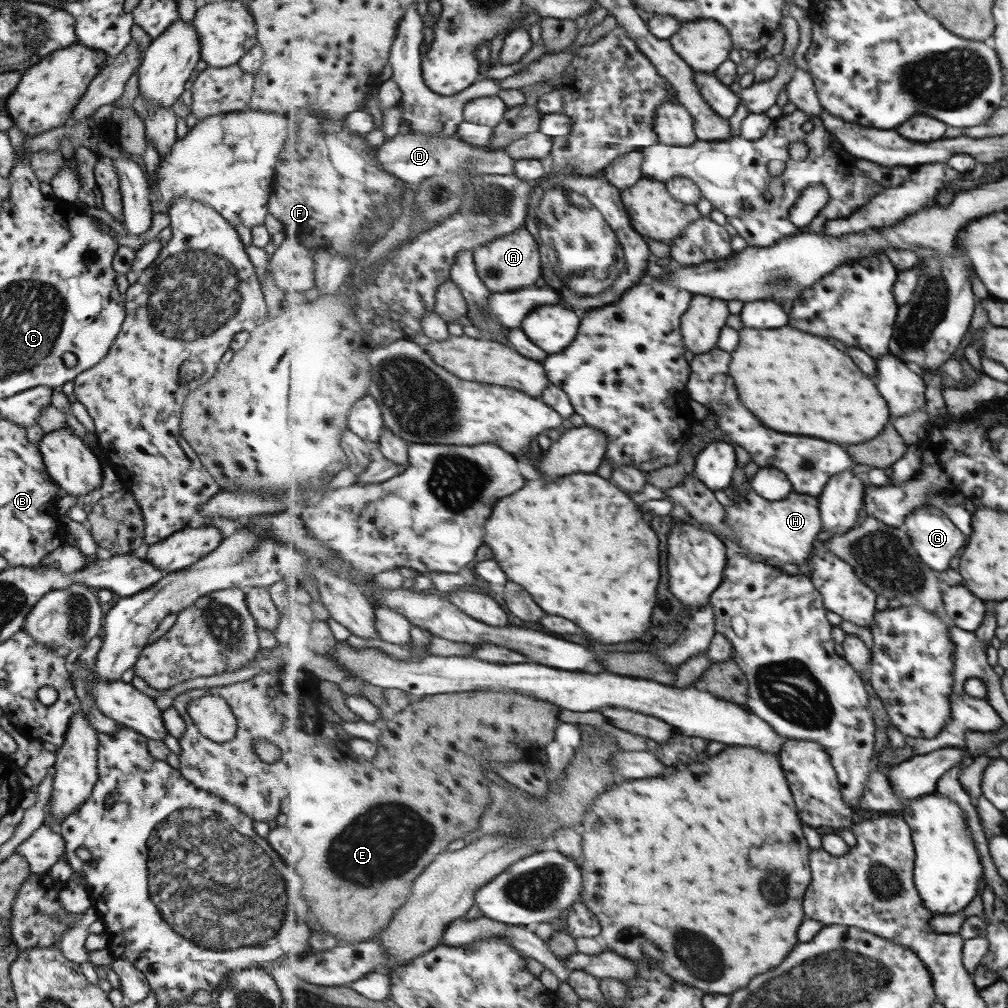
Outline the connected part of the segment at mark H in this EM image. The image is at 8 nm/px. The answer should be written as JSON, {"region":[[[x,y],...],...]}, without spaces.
{"region":[[[750,481],[744,484],[744,488],[740,488],[740,492],[735,492],[734,484],[731,484],[725,490],[718,490],[716,495],[721,501],[721,504],[724,504],[727,509],[728,525],[736,532],[734,538],[731,538],[731,540],[738,544],[738,546],[751,552],[755,556],[755,558],[751,557],[753,560],[773,565],[773,568],[781,570],[783,564],[798,565],[801,562],[809,560],[813,554],[816,546],[815,540],[817,540],[817,536],[824,530],[824,522],[818,497],[798,493],[794,490],[785,500],[770,501],[763,498],[760,494],[757,494],[752,488]]]}

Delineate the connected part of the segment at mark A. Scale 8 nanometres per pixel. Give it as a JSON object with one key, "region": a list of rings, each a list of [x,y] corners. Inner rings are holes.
{"region":[[[527,228],[500,236],[497,240],[477,248],[473,253],[479,276],[493,293],[518,291],[533,286],[541,278],[539,246]]]}

